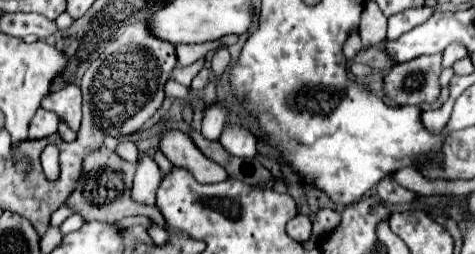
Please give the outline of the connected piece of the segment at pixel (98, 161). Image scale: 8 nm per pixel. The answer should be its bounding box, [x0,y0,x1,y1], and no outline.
[66,145,164,227]

